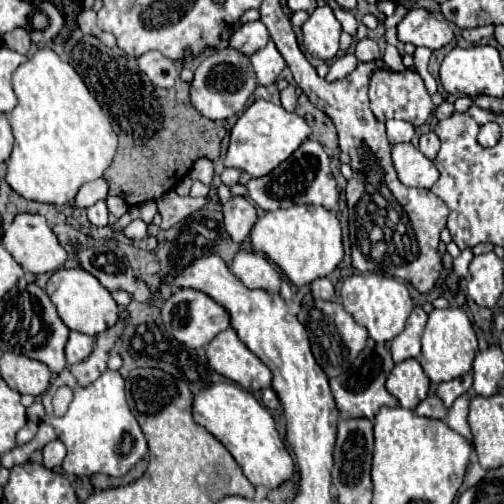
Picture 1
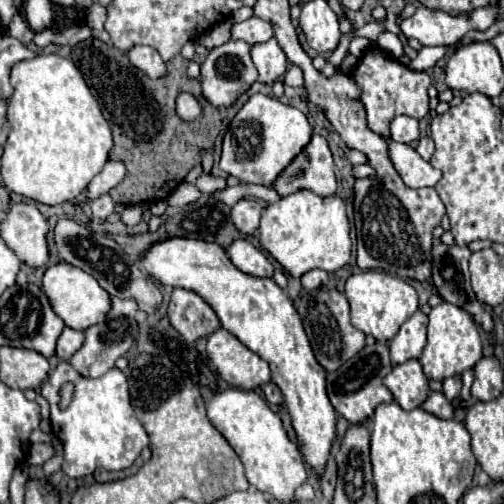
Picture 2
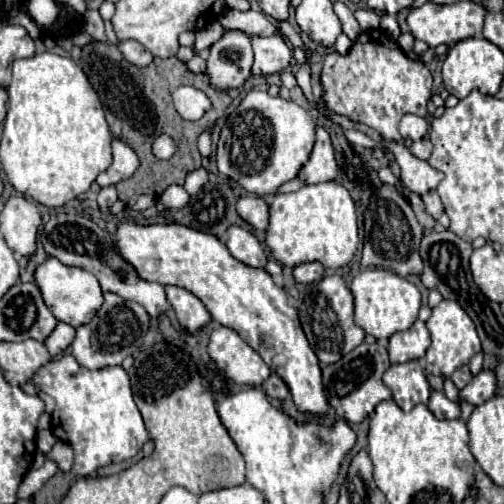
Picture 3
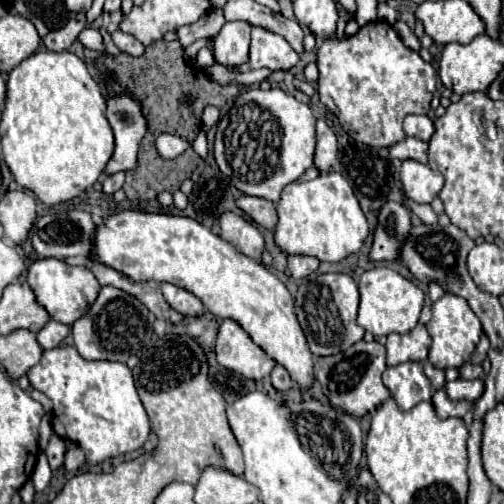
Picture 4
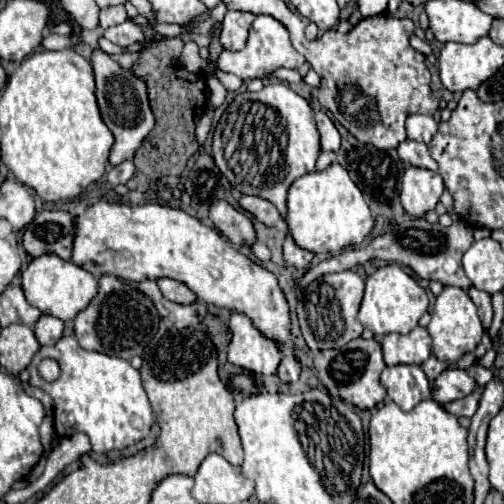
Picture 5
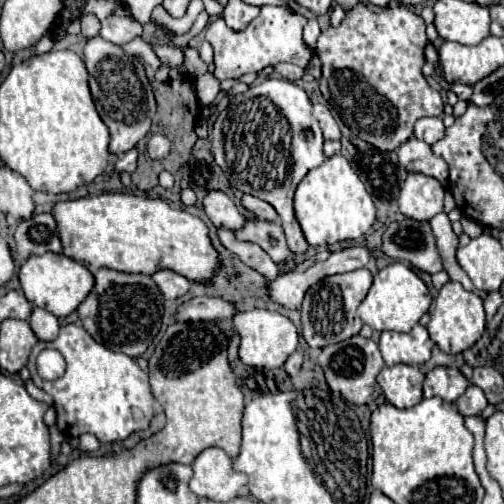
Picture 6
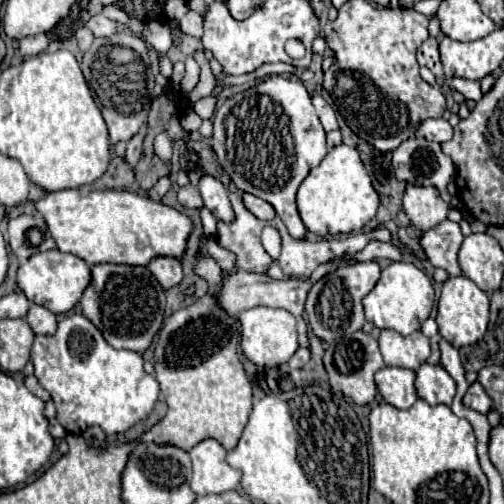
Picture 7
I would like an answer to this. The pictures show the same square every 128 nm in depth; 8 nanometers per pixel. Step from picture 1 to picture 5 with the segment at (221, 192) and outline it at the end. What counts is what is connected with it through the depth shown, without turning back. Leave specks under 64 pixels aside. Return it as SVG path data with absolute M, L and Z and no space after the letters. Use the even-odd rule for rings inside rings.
M242 196L240 198L240 206L246 212L250 212L256 220L260 220L262 224L266 224L266 226L274 226L280 220L280 214L278 214L276 206L270 204L268 200L264 200L264 198L258 198L258 196Z

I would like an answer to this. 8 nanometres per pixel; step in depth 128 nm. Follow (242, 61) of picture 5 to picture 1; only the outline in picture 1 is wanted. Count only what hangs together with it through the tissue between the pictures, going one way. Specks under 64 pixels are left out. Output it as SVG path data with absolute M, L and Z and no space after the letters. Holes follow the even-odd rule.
M269 40L264 48L254 52L250 56L250 62L254 66L258 84L262 84L262 86L268 86L268 84L276 82L280 72L287 66L284 58L282 58L282 54L278 52L278 48L276 48L272 40Z

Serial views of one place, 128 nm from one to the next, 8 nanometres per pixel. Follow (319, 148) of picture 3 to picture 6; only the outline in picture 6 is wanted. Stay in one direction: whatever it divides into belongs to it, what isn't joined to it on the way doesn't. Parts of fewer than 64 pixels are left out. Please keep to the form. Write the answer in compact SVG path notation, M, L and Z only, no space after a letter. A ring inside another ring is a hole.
M314 104L314 116L318 118L320 128L322 128L326 140L338 140L338 138L340 138L340 128L338 128L336 120L332 118L328 106L324 106L324 104Z

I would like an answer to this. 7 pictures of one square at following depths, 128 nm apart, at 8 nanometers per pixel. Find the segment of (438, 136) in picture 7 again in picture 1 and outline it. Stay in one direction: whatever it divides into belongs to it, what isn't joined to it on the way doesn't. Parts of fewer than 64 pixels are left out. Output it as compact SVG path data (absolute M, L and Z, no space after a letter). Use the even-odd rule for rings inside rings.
M386 120L386 132L390 144L410 142L414 138L414 126L408 124L406 120Z

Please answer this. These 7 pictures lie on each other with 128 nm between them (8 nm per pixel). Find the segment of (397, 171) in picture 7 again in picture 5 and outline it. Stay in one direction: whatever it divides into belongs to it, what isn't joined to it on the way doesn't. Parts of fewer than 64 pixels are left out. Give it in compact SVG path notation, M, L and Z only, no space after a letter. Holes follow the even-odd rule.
M404 140L398 146L398 156L402 158L402 162L416 166L416 168L426 168L426 170L438 170L436 160L430 156L428 146L424 142L416 142L416 140Z

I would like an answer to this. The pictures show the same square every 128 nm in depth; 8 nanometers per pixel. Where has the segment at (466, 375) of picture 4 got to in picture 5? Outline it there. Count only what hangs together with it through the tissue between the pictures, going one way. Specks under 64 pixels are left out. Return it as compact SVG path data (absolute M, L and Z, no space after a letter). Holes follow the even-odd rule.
M474 364L474 366L470 366L468 370L466 370L474 380L476 380L476 384L480 386L480 388L484 388L492 378L494 378L494 374L492 374L492 370L488 370L488 368L484 368L484 366L478 366L478 364Z

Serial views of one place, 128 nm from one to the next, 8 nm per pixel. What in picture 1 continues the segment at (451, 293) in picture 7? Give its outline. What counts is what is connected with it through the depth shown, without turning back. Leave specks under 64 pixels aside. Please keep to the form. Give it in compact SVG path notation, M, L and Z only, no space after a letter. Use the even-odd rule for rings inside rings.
M462 308L432 310L432 314L428 316L426 330L422 334L422 354L420 354L420 366L424 368L424 374L432 382L440 384L468 374L472 370L476 350L478 350L478 340L476 340L472 322Z

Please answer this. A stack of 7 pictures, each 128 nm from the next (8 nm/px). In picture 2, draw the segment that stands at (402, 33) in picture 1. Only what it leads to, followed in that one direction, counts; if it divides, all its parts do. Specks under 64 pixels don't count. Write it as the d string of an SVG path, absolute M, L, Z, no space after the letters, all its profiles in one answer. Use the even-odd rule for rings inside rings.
M498 4L476 8L458 16L420 6L414 16L402 20L400 30L406 38L416 38L422 46L448 46L456 44L470 30L488 30L494 22L498 22L498 14Z

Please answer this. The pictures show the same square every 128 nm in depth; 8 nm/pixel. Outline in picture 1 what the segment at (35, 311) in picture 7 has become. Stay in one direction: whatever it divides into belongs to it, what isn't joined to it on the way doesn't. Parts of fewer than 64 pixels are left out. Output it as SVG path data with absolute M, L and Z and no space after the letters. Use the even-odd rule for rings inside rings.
M70 332L68 342L66 342L66 362L72 366L80 360L84 360L84 356L88 356L88 352L92 352L92 336L88 334L80 334L80 332Z

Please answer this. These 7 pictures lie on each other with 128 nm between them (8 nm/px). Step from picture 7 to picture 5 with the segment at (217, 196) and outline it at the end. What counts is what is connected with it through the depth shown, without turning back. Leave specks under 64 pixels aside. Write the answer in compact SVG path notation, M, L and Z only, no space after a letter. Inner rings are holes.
M226 200L212 202L210 220L214 222L216 230L220 230L224 236L228 236L230 242L234 242L234 244L250 246L256 238L252 220L246 214L242 214L240 210L236 210L234 206L230 206Z

